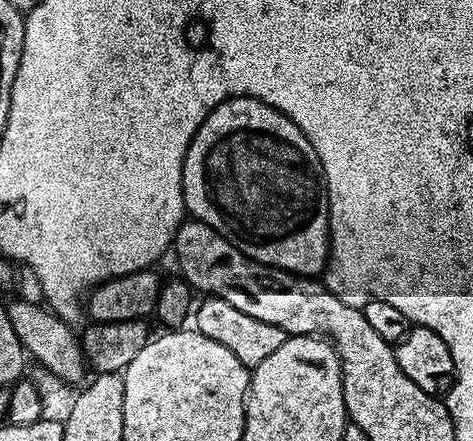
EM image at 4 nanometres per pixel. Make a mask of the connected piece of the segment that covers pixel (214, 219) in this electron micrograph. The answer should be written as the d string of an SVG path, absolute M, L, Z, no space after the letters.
M227 99L205 117L185 153L183 202L194 218L220 231L256 263L280 267L300 277L324 274L331 246L331 214L321 161L313 153L313 145L309 145L305 133L289 117L259 99Z

